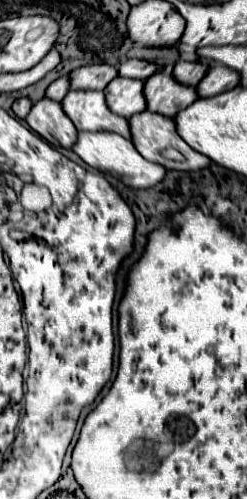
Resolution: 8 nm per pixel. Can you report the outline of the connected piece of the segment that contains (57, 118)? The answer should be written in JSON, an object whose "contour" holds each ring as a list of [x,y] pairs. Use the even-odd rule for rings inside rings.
{"contour":[[[50,98],[38,100],[26,116],[26,122],[38,136],[58,148],[72,148],[74,140],[78,140],[78,130],[62,112],[60,102]]]}

